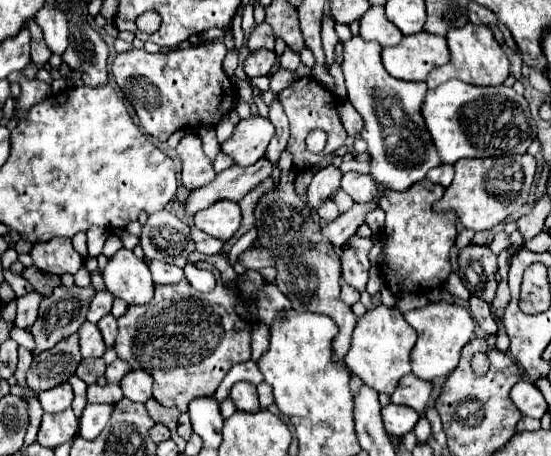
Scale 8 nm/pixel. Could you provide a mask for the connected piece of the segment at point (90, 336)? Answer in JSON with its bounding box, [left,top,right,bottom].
[79,322,107,358]

